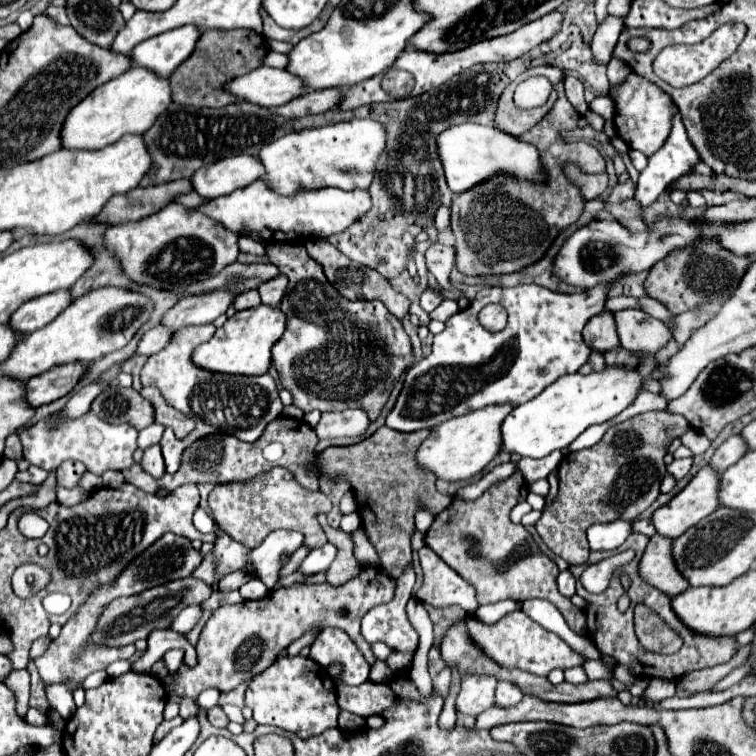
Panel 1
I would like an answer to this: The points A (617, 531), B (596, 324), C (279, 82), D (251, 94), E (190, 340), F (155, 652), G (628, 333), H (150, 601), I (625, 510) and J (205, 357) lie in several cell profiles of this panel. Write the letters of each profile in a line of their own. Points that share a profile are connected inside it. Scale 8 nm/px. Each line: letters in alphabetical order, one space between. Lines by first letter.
A
B
C D
E
F
G
H
I
J

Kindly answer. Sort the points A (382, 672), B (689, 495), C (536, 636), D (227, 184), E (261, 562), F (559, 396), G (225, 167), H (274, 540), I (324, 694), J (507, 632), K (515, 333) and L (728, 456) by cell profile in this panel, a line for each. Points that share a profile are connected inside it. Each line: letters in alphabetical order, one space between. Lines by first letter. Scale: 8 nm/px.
A
B
C J
D G
E H
F
I
K
L

